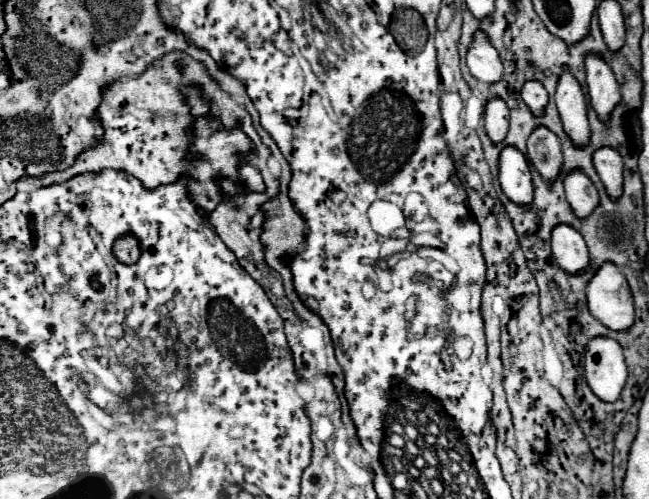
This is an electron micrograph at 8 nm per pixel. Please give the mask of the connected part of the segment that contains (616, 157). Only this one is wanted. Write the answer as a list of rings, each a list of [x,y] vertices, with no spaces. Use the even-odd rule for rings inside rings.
[[[603,147],[603,149],[595,151],[593,163],[595,163],[595,171],[597,171],[601,183],[605,185],[605,191],[609,193],[609,197],[613,201],[617,201],[623,193],[623,159],[621,159],[621,155],[611,147]]]

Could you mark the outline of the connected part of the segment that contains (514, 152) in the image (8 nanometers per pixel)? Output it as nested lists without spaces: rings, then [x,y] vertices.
[[[505,147],[499,161],[499,183],[503,193],[517,205],[533,203],[531,171],[525,155],[515,147]]]

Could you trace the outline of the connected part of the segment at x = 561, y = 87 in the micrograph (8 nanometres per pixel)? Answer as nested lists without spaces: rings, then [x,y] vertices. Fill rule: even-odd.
[[[569,71],[561,73],[557,93],[555,93],[555,103],[559,109],[563,129],[569,135],[569,139],[577,147],[585,147],[589,143],[589,137],[591,137],[585,95]]]

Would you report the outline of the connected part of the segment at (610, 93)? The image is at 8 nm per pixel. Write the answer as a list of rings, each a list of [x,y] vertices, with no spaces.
[[[589,55],[585,61],[585,69],[587,69],[587,87],[591,105],[597,117],[601,117],[601,121],[609,121],[609,113],[613,113],[613,109],[621,101],[615,75],[599,55]]]

